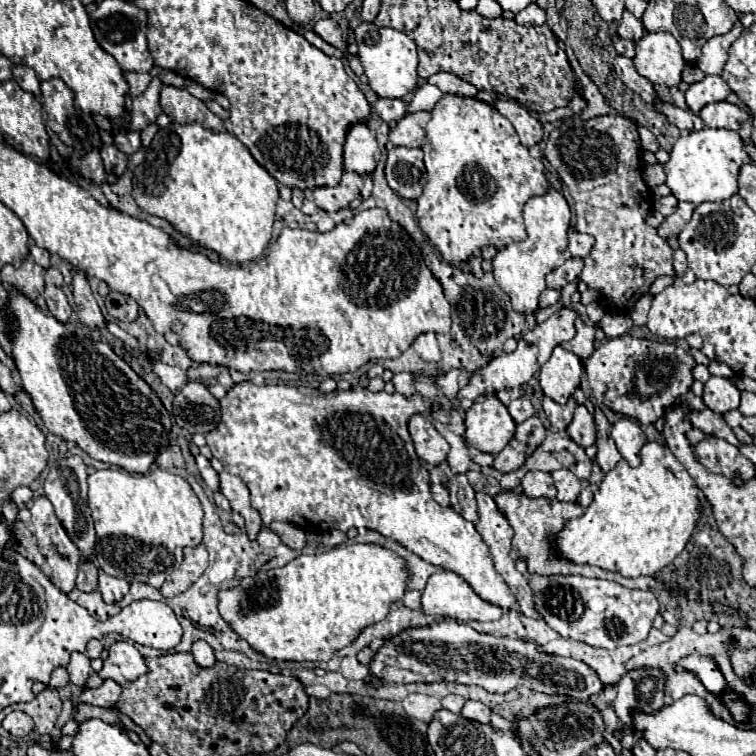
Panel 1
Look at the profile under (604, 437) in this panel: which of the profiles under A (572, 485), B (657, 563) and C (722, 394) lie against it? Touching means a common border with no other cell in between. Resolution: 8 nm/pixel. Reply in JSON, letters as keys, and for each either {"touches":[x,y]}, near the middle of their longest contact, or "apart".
{"A":"apart","B":{"touches":[613,466]},"C":"apart"}

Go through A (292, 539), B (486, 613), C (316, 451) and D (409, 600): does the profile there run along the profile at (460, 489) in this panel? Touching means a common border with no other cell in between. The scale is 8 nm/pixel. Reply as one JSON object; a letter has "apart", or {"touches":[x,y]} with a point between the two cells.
{"A":"apart","B":"apart","C":{"touches":[461,515]},"D":"apart"}

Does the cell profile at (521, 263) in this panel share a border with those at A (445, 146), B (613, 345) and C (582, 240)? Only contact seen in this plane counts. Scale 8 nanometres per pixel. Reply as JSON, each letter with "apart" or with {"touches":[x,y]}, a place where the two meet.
{"A":{"touches":[523,220]},"B":"apart","C":{"touches":[567,243]}}

